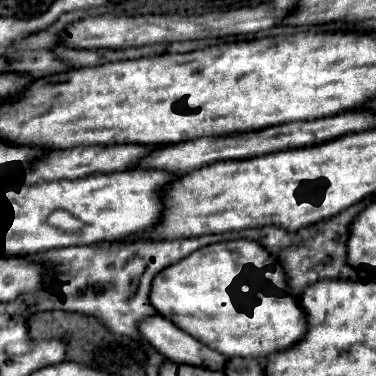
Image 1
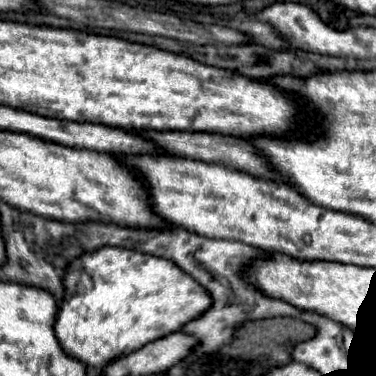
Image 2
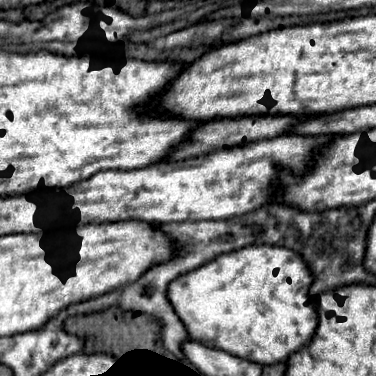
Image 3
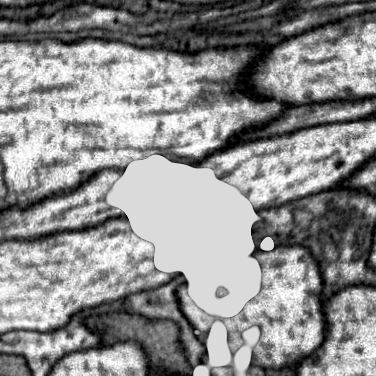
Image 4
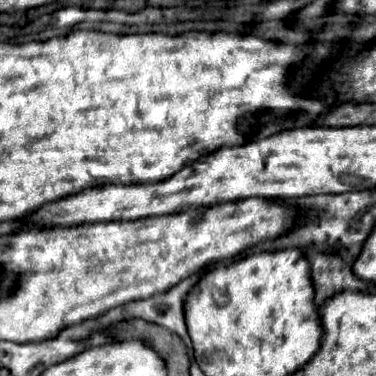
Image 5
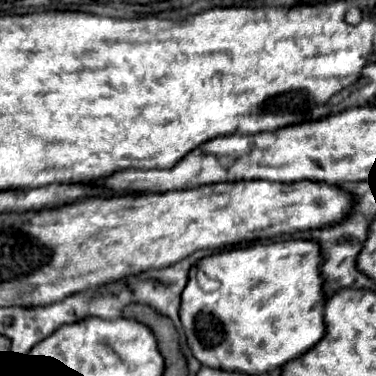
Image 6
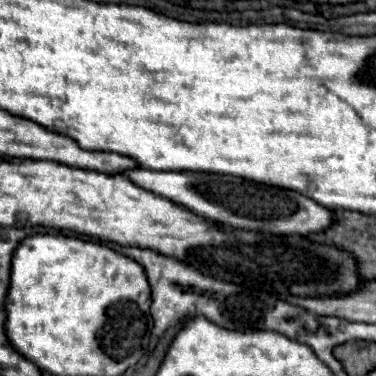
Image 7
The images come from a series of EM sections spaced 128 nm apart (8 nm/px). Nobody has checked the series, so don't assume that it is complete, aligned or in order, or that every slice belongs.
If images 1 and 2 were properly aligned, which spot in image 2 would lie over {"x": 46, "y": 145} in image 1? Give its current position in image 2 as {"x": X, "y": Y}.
{"x": 332, "y": 166}

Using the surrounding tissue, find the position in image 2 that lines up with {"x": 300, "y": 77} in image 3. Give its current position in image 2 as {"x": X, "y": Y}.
{"x": 79, "y": 80}

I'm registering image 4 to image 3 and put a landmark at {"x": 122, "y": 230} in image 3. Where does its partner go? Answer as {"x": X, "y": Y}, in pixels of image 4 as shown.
{"x": 121, "y": 235}

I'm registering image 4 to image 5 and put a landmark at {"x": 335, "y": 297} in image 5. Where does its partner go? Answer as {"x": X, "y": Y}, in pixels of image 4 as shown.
{"x": 352, "y": 290}

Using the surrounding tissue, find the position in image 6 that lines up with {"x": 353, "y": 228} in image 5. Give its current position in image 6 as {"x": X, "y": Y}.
{"x": 351, "y": 222}

